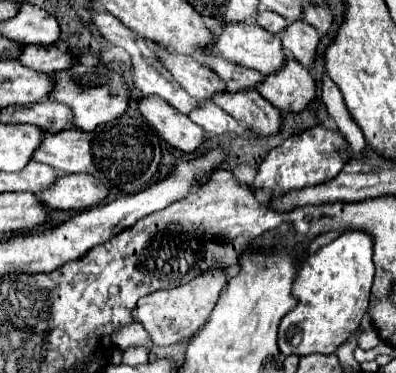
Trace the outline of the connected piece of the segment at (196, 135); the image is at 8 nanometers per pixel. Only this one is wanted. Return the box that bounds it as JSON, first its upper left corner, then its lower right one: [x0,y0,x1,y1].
[138,96,208,152]

